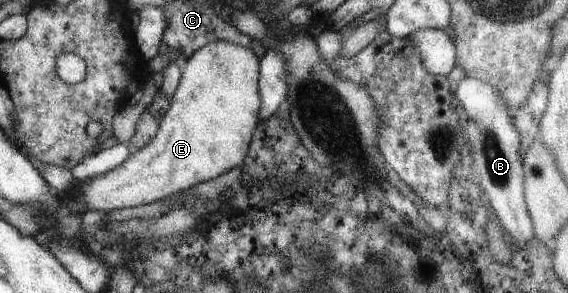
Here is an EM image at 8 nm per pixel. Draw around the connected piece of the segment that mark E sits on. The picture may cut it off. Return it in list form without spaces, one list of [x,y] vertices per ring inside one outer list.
[[[216,41],[195,50],[185,64],[181,65],[180,82],[170,99],[170,108],[164,113],[155,137],[145,147],[131,154],[121,165],[103,175],[86,179],[78,191],[76,200],[97,212],[147,205],[219,177],[236,166],[241,167],[250,141],[253,140],[253,131],[259,124],[259,60],[246,47],[246,41],[239,45]]]

